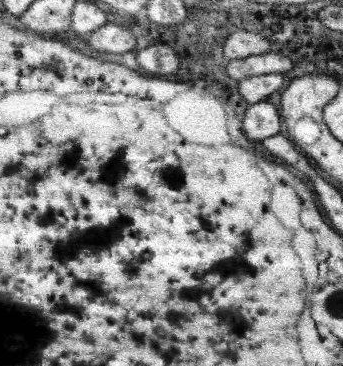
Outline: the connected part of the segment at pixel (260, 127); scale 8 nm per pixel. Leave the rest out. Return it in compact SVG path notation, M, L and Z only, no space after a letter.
M263 100L245 109L245 119L241 123L243 123L243 133L255 141L279 133L281 127L275 107Z

